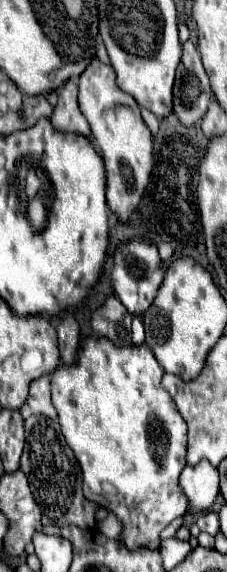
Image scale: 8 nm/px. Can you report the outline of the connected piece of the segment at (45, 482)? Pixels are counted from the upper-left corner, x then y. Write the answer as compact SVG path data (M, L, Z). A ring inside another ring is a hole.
M32 414L24 420L24 432L26 432L26 444L24 444L20 470L26 474L26 478L30 482L30 490L40 508L42 522L52 524L52 526L74 524L82 530L94 528L96 526L96 518L94 518L96 504L86 500L82 494L80 466L78 466L72 450L64 442L60 424L52 418Z

